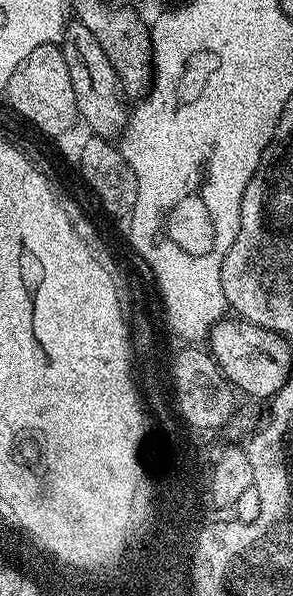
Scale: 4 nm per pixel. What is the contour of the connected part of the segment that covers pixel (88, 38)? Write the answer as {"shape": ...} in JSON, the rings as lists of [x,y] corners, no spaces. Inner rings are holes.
{"shape":[[[78,23],[68,24],[64,29],[61,48],[65,64],[69,67],[69,79],[73,79],[73,95],[81,121],[91,128],[88,130],[96,137],[118,138],[128,125],[129,105],[119,88],[117,71],[113,63],[109,63],[109,55],[101,51],[93,31]]]}

